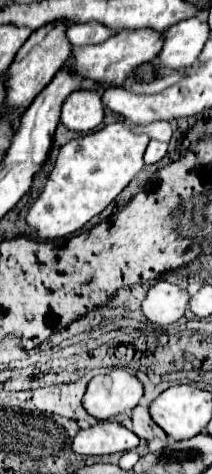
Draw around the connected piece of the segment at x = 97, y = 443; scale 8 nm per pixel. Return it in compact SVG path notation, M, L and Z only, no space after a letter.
M97 422L87 430L79 430L73 440L73 452L83 456L105 456L137 448L139 438L115 422Z

